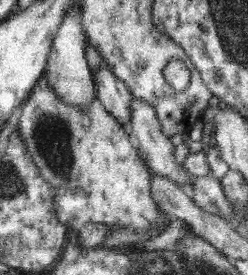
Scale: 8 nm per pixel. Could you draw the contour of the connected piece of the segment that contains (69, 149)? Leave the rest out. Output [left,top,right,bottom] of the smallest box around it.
[17,78,160,231]

